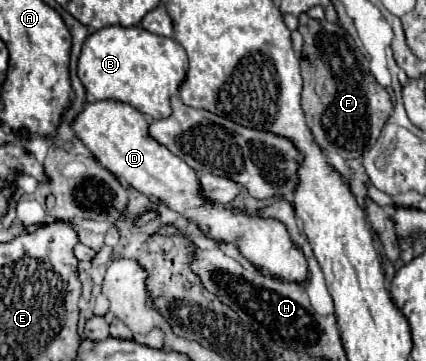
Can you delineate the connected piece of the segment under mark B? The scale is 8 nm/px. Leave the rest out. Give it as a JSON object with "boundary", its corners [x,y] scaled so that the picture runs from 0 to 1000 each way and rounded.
{"boundary":[[[263,69],[202,108],[183,169],[183,219],[225,280],[263,274],[300,285],[366,335],[404,319],[399,269],[418,258],[437,191],[441,152],[408,108],[362,97],[333,75]]]}

